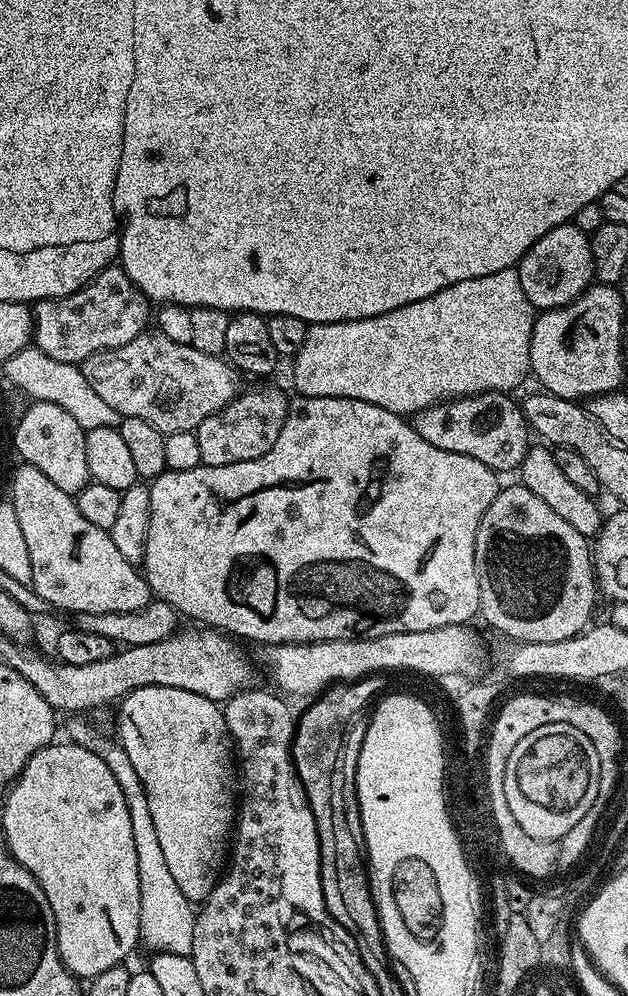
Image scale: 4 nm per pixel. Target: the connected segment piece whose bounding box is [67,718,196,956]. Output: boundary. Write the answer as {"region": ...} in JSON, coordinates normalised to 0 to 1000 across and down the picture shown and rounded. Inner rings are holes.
{"region":[[[115,721],[108,727],[107,742],[116,747],[127,747],[137,753],[156,757],[169,769],[175,769],[175,777],[188,781],[188,789],[194,789],[194,797],[201,801],[201,809],[207,813],[207,833],[213,833],[213,853],[220,853],[220,898],[223,899],[223,942],[221,947],[237,952],[237,957],[269,956],[271,958],[290,958],[304,960],[309,950],[309,926],[312,916],[307,905],[283,894],[283,886],[277,886],[277,881],[271,878],[271,872],[264,869],[264,860],[258,857],[258,849],[252,845],[252,837],[245,833],[245,821],[239,821],[239,809],[232,805],[232,797],[226,785],[220,781],[220,773],[213,773],[213,768],[207,766],[207,761],[201,761],[201,753],[183,742],[170,743],[162,736],[153,735],[146,727],[139,727],[134,721]]]}

